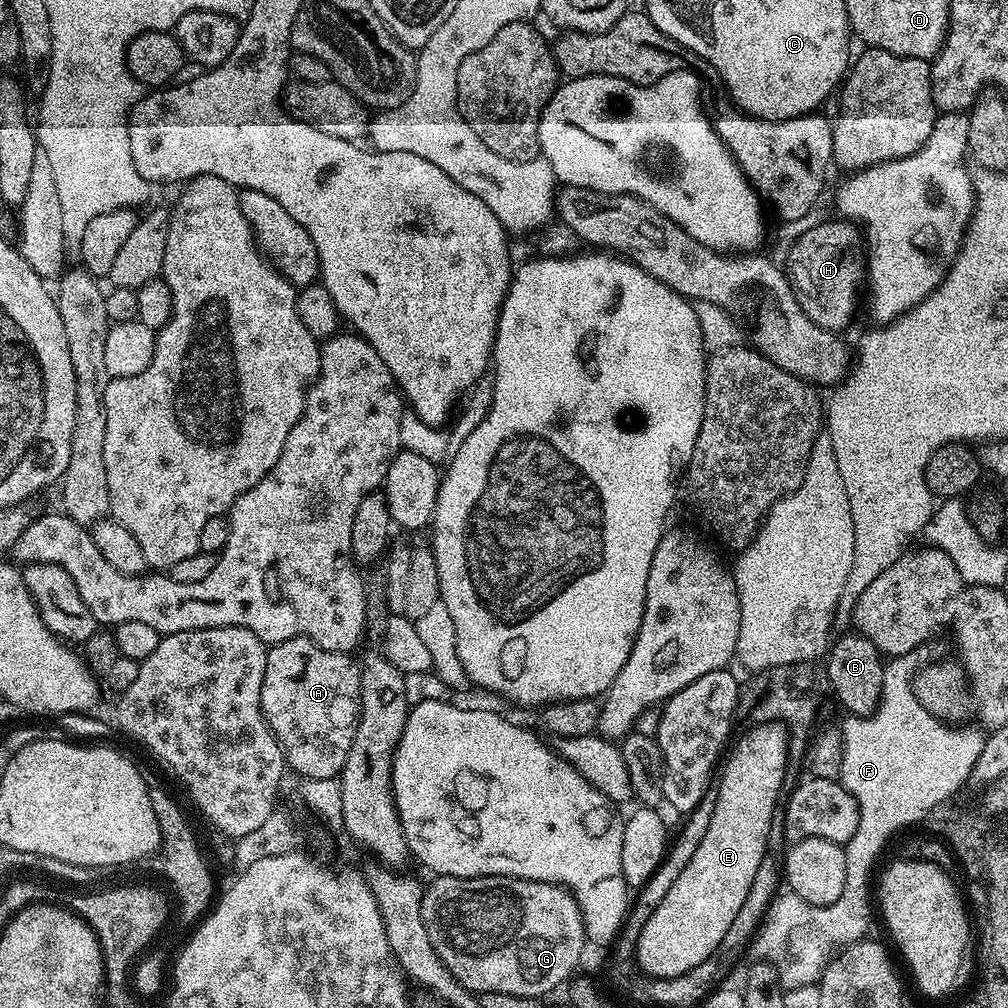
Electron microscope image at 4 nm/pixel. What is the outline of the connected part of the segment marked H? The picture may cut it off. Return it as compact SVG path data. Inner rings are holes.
M843 218L825 219L814 230L806 230L786 253L786 271L794 282L796 297L804 313L818 326L828 332L839 333L854 317L850 315L850 304L846 304L846 286L858 272L854 260L866 260L861 248L862 232L856 224Z

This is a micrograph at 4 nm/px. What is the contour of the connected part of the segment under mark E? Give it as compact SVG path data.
M760 722L755 726L757 728L750 729L736 745L731 745L732 753L730 748L718 776L720 788L715 789L716 801L714 814L710 814L710 826L706 826L706 834L702 834L702 842L698 842L698 850L694 850L694 858L690 858L682 874L674 878L674 886L664 892L662 902L654 914L646 918L642 934L638 934L634 964L639 971L640 968L644 971L641 973L645 977L674 981L711 960L721 951L726 930L730 930L731 924L738 919L738 910L748 903L748 895L757 887L756 875L764 864L764 855L770 852L768 835L772 829L772 818L777 815L778 801L784 792L788 732L779 722Z

